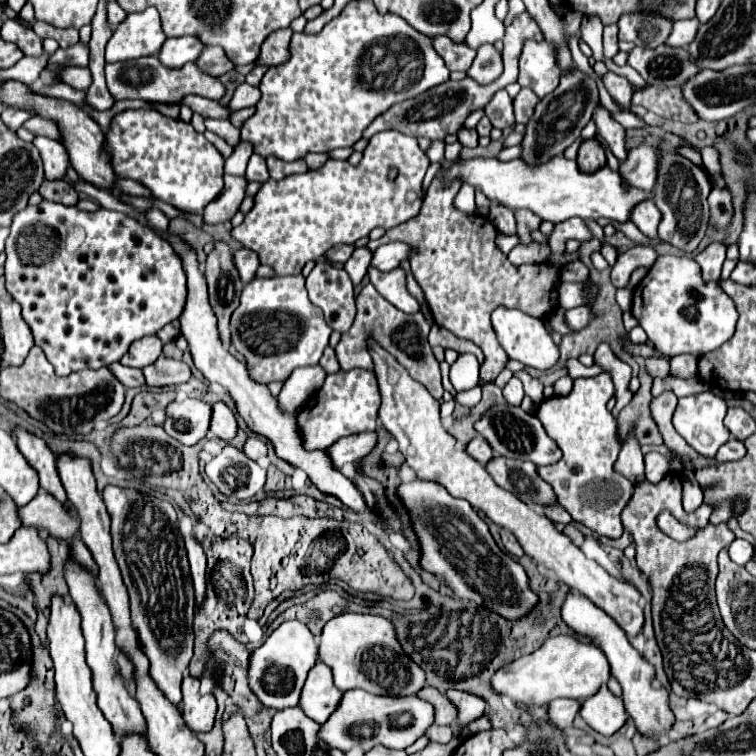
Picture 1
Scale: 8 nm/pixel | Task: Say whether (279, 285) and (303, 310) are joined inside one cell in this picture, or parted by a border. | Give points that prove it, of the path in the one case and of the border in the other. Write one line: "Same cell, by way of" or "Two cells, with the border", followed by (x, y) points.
Same cell, by way of (296, 294)

